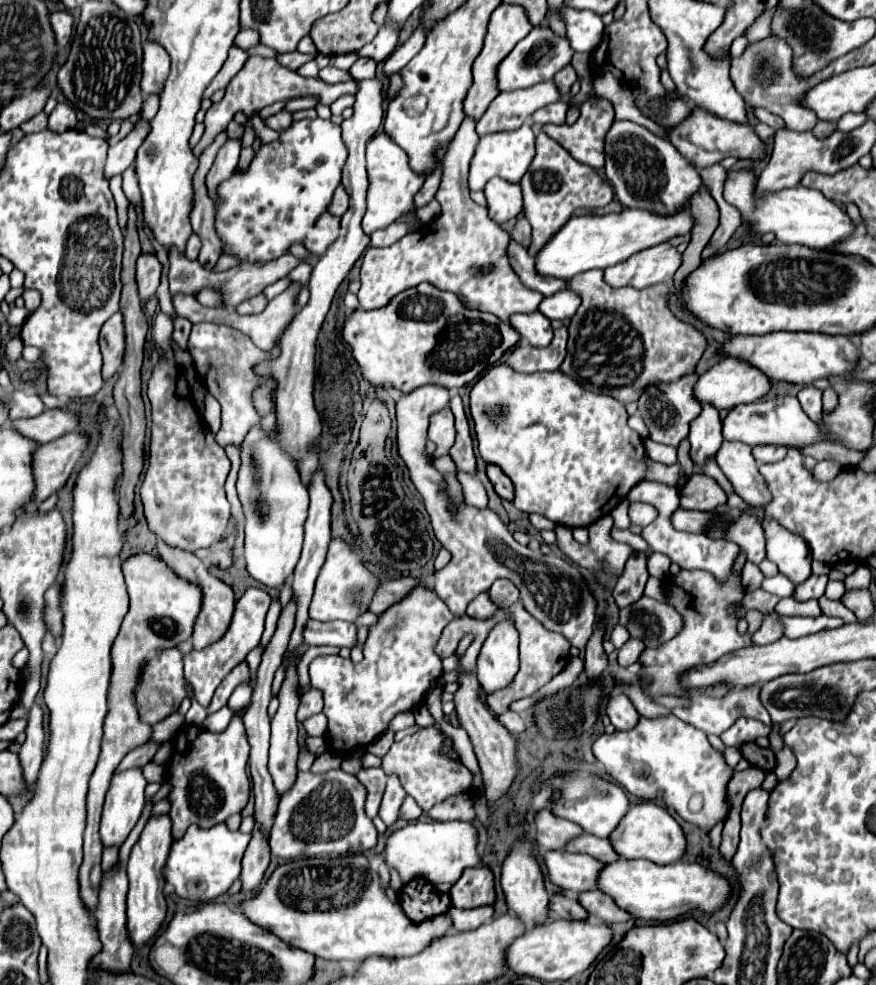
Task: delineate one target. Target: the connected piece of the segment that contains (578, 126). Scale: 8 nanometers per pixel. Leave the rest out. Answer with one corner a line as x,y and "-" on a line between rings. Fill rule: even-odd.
595,95
581,105
581,117
573,125
551,125
551,123
547,123
541,127
541,131
545,131
551,139
561,143
577,161
587,163
595,169
601,169
605,163
603,161
603,133
607,133
607,127
611,127
613,117
615,117
615,111
613,111
611,101

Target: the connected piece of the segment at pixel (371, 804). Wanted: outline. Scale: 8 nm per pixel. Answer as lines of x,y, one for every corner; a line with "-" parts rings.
371,767
371,769
361,769
357,773
359,783
367,789
367,801
365,801
365,813
373,819
377,815
381,797
383,797
383,787
385,787
385,771
379,767

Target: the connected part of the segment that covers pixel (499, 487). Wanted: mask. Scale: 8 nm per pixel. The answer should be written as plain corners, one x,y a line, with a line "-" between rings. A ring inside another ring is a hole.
489,463
487,465
487,477
489,477
489,481
493,483
493,487
495,487
495,491
497,491
497,495
501,497
501,499
513,499
513,483
511,483
511,479
501,471
501,467
499,465
493,465
493,463

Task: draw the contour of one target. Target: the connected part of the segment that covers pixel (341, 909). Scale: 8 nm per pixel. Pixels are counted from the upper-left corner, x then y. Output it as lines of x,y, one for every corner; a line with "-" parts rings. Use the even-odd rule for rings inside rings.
363,853
289,861
277,867
241,909
249,921
279,935
285,943
329,961
363,961
373,955
411,957
447,935
453,925
447,913
411,923
401,905
387,897
379,873
369,867

